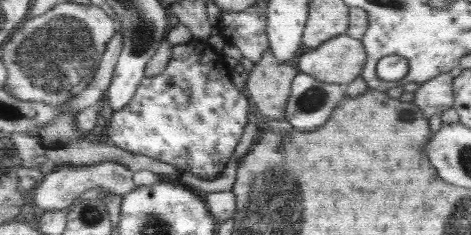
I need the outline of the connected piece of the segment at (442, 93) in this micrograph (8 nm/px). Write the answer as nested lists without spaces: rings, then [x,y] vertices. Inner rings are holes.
[[[447,72],[425,81],[414,92],[415,97],[412,103],[423,111],[426,118],[441,115],[443,111],[453,106],[453,80],[454,77]]]

